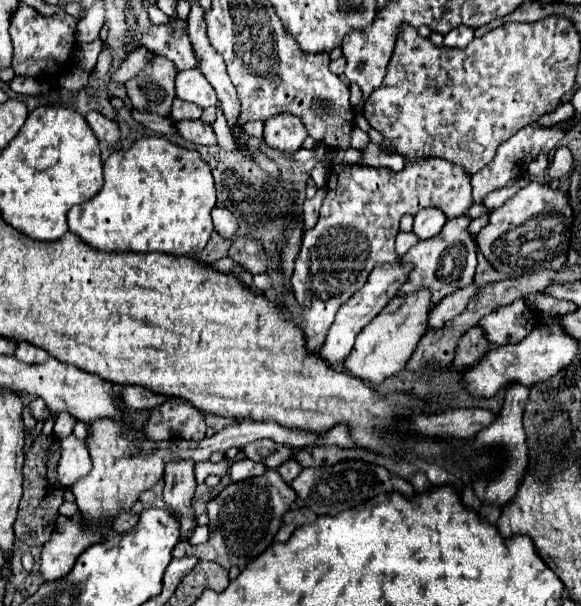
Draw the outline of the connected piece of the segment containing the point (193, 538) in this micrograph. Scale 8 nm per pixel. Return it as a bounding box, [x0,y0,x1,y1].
[188,526,210,545]

